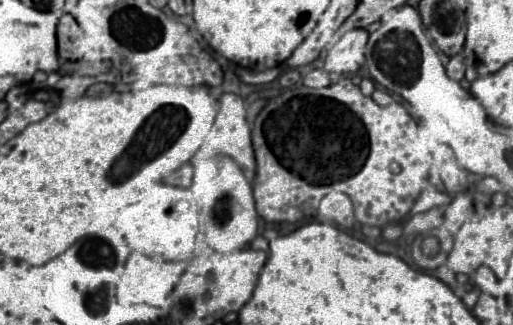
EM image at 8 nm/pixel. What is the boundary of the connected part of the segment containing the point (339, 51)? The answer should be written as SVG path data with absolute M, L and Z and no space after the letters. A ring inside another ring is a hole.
M363 29L347 31L327 53L327 71L337 75L359 71L365 63L365 43L367 31Z

